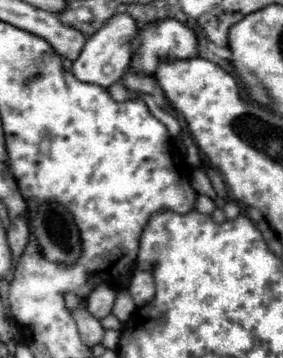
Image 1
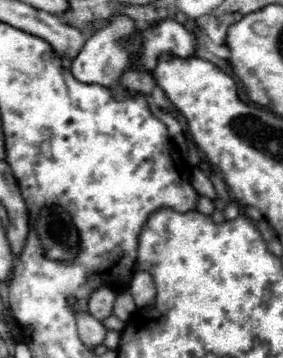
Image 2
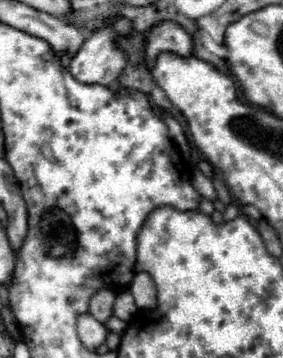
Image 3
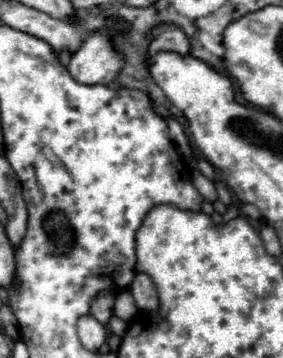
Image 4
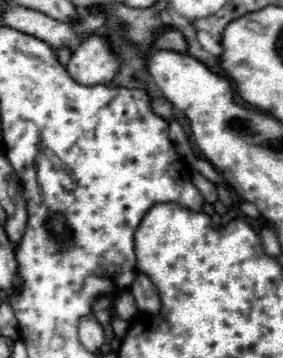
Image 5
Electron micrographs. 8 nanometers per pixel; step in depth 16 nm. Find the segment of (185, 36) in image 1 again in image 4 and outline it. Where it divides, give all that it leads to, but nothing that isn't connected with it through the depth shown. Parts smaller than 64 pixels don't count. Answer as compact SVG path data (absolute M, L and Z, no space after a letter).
M162 24L151 32L148 54L156 54L160 50L174 50L180 54L188 54L188 40L184 40L184 32L173 24Z

